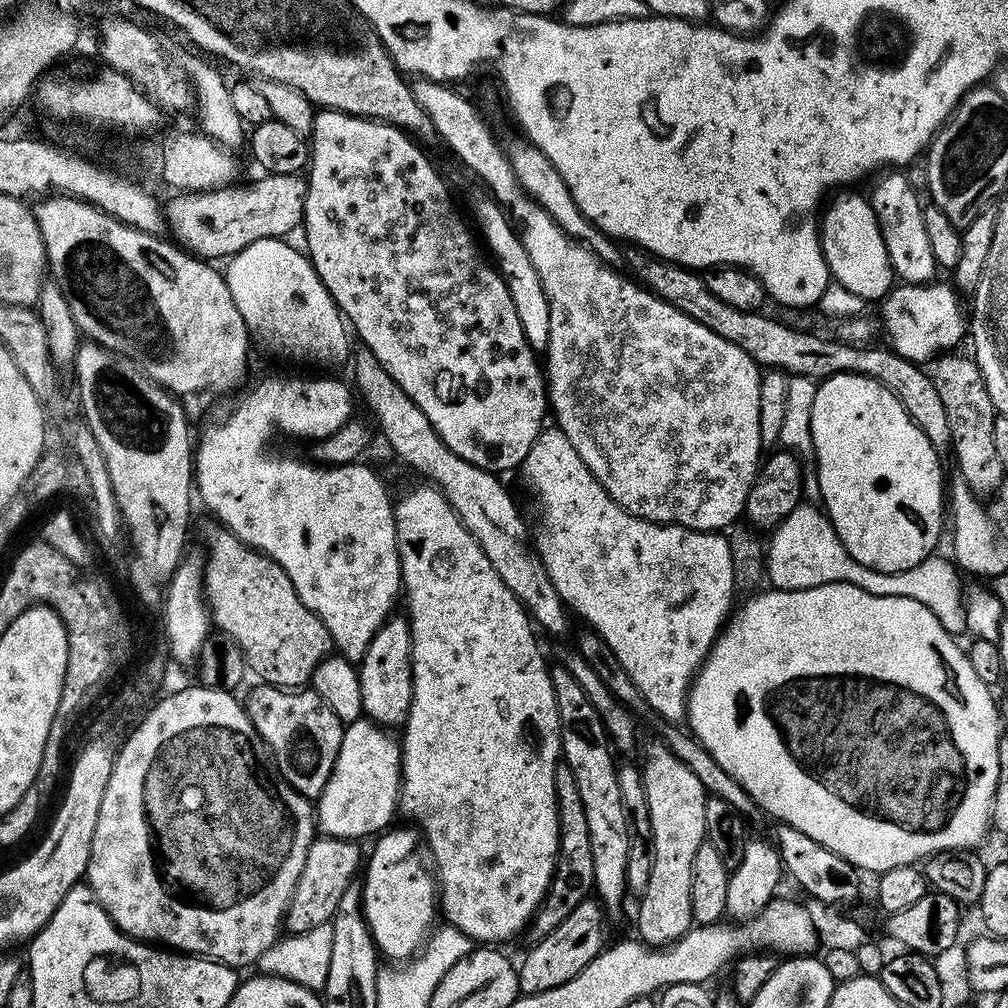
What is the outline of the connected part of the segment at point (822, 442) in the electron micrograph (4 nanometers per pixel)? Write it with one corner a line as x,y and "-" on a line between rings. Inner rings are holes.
844,372
821,379
816,385
814,410
810,410
810,430
812,431
812,452
814,457
816,456
814,471
816,480
820,483
819,499
824,500
823,511
834,526
836,536
842,538
842,546
846,546
846,550
854,559
862,562
862,566
870,566
879,572
901,572
910,570
910,566
918,566
918,562
922,562
937,551
936,543
940,540
940,527
946,524
946,472
944,476
943,470
940,469
942,460
935,453
929,438
912,420
902,402
887,386
880,384
874,377
860,376
858,373

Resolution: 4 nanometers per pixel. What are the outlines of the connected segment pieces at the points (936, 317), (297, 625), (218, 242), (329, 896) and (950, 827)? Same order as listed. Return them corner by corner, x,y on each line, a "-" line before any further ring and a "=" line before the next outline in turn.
951,283
906,284
893,287
884,297
880,308
880,320
888,335
887,347
904,359
917,365
931,361
937,354
947,353
960,339
965,339
970,328
966,308
960,305
961,297
=
211,522
204,528
204,540
208,543
208,561
205,559
202,564
204,573
204,598
210,613
210,620
213,625
216,624
221,633
229,636
236,645
244,651
244,661
248,664
248,671
254,677
261,676
259,679
265,684
272,684
276,688
291,688
300,690
311,681
314,670
318,666
318,662
322,662
333,651
332,636
326,630
326,626
316,617
315,612
306,607
302,602
302,598
298,598
298,590
294,590
294,582
290,582
290,578
286,574
286,570
282,570
282,566
278,566
278,562
274,562
270,557
264,555
263,552
251,548
248,544
243,544
229,528
224,527
219,522
=
280,171
261,177
245,188
229,186
212,188
208,192
181,191
173,195
176,197
163,205
167,231
176,235
177,245
208,262
216,262
219,256
236,256
250,246
250,242
287,237
287,232
301,227
308,181
303,175
282,174
=
321,835
319,838
313,839
306,858
306,866
298,878
298,886
292,889
292,902
286,909
286,928
289,933
314,930
314,926
322,926
331,921
338,910
338,902
341,901
342,894
345,893
348,886
354,883
361,871
362,852
360,856
360,846
355,840
343,840
333,836
=
823,584
817,588
807,588
806,590
771,591
760,590
753,595
749,595
743,601
745,604
729,618
728,625
725,628
723,625
722,631
717,635
711,650
708,651
708,657
700,665
700,670
696,673
696,678
692,681
692,686
688,690
686,724
692,735
699,740
702,746
706,746
706,750
710,750
714,762
718,762
718,766
722,766
725,774
735,776
737,782
745,788
755,804
759,804
767,815
769,812
773,816
773,821
789,824
794,826
794,830
802,830
806,834
810,834
810,838
814,838
814,842
834,850
842,859
849,860
856,869
863,870
865,873
868,871
872,872
871,874
879,874
890,870
894,866
906,866
907,864
924,862
929,857
936,856
941,852
979,849
978,846
983,842
988,828
990,832
992,803
996,801
996,787
1000,781
1000,741
1002,739
1000,712
996,709
995,698
992,697
993,689
984,684
982,678
978,678
978,674
974,674
974,669
971,668
968,661
967,651
963,647
959,648
956,645
957,637
953,633
946,631
942,626
942,622
938,622
938,618
934,618
934,614
926,606
922,606
922,602
914,602
914,598
875,596
853,584

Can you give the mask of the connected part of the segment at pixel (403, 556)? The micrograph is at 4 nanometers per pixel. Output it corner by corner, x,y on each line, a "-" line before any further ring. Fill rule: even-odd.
424,482
421,488
416,488
413,492
405,494
401,500
397,499
394,504
396,513
396,545
398,546
398,558
400,559
400,578
402,581
403,599
408,599
408,612
406,611
406,619
410,630
412,631
412,685
414,686
414,694
412,695
412,705
408,711
408,718
402,725
402,755
400,758
400,802
398,805
399,815
402,817
409,816
412,821
418,825
419,831
422,833
423,839
426,841
426,848
432,851
431,863
434,865
434,879
438,885
438,908
445,916
447,923
456,927
464,935
468,935
473,942
479,942
484,946
499,945
499,940
508,940
511,936
516,936
527,929
528,924
532,921
533,914
539,910
544,902
544,895
548,893
548,887
552,881
553,874
556,873
556,855
560,849
560,823
558,822
558,806
556,805
556,791
554,790
554,774
556,773
556,765
561,759
560,750
560,719
558,718
558,702
554,702
554,686
550,682
550,664
544,661
544,652
540,649
540,644
536,641
537,629
534,627
533,621
530,619
527,608
521,604
520,600
508,589
506,582
502,582
502,578
498,578
498,570
494,570
494,566
490,566
490,558
486,558
486,554
482,554
482,546
470,534
470,530
466,530
466,526
462,526
462,522
458,518
458,514
450,506
450,502
440,493
435,486

